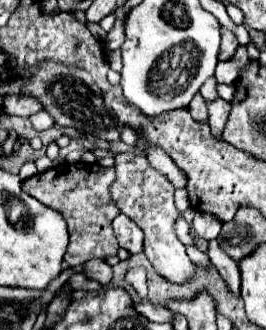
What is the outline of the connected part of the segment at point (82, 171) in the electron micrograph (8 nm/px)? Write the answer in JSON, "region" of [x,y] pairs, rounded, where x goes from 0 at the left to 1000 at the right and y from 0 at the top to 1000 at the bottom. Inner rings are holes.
{"region":[[[241,491],[218,509],[188,509],[83,552],[83,576],[98,588],[113,588],[120,600],[135,600],[143,612],[158,612],[195,636],[218,636],[248,667],[263,703],[263,739],[241,776],[248,800],[286,806],[346,782],[391,782],[444,764],[451,745],[421,697],[421,667],[451,648],[414,588],[414,564],[429,545],[436,545],[429,509],[391,509],[376,497],[316,497],[316,491],[286,497]]]}

